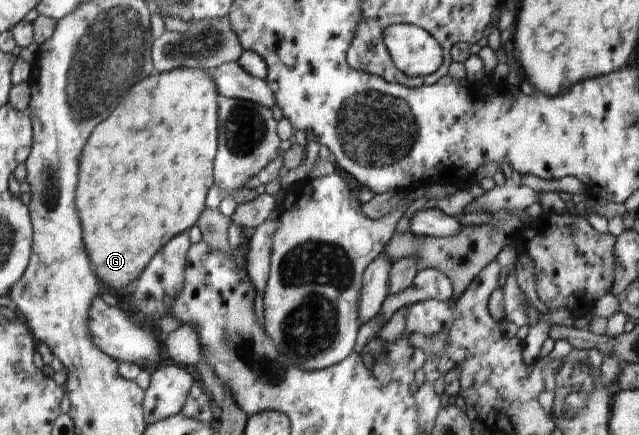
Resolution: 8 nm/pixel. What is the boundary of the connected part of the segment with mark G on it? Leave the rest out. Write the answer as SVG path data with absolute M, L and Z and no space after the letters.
M176 68L169 72L158 72L153 76L134 84L134 89L126 94L126 101L114 108L114 117L110 121L102 121L98 125L98 133L90 138L90 145L86 146L86 153L82 156L82 181L78 181L78 215L82 217L82 237L86 237L86 249L90 249L90 261L94 261L94 273L98 274L100 280L108 285L112 291L124 291L130 283L134 283L139 277L148 262L160 252L174 236L188 231L201 217L204 211L204 199L208 189L212 187L212 161L216 155L216 135L218 123L218 97L217 86L213 79L202 68Z

